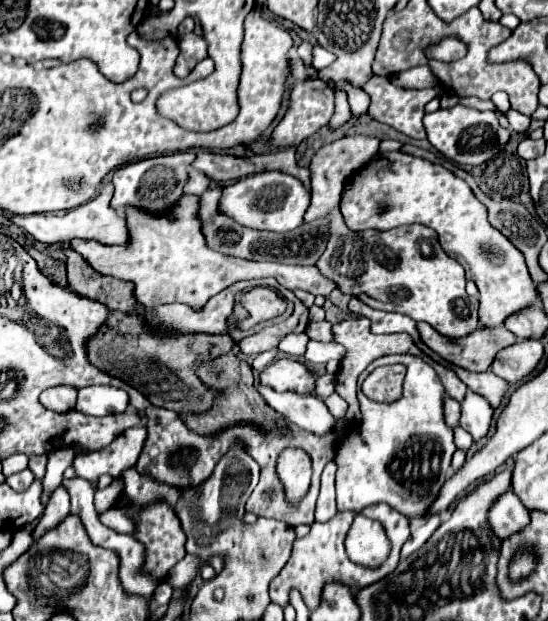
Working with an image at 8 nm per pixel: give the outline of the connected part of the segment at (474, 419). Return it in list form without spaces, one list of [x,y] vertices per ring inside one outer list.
[[[467,390],[465,398],[461,402],[459,424],[473,436],[473,440],[485,438],[489,424],[491,424],[491,416],[493,416],[491,404],[483,396]]]

